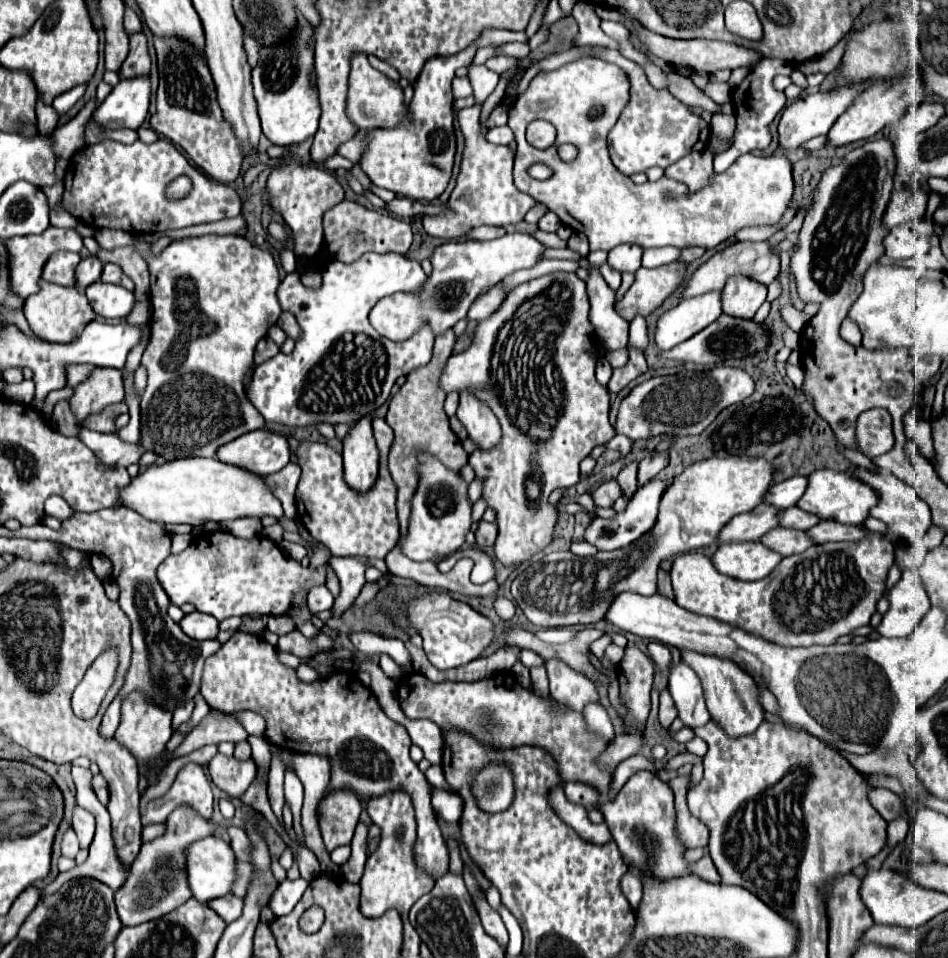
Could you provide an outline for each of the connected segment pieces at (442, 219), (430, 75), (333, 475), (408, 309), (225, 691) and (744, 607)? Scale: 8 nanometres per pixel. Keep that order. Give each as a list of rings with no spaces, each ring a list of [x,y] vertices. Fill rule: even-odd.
[[[480,105],[460,109],[456,119],[460,123],[460,129],[462,129],[462,135],[466,141],[456,187],[448,199],[448,205],[456,205],[456,209],[448,207],[446,211],[442,211],[438,215],[424,215],[422,217],[424,231],[432,237],[458,239],[458,237],[466,235],[466,229],[474,229],[478,225],[506,227],[506,225],[520,223],[524,219],[524,215],[528,213],[528,209],[532,209],[536,205],[536,201],[530,195],[520,193],[514,187],[514,181],[512,181],[514,153],[508,147],[498,147],[498,145],[488,143],[486,137],[480,133],[480,125],[478,125]]]
[[[488,29],[483,31],[482,35],[476,43],[468,47],[466,51],[460,51],[456,55],[450,57],[432,57],[422,73],[418,75],[418,81],[414,81],[414,97],[410,101],[410,121],[402,123],[398,129],[374,129],[366,135],[366,149],[358,161],[358,165],[362,167],[362,171],[370,177],[370,181],[378,187],[384,187],[388,191],[394,191],[396,195],[414,199],[414,201],[432,201],[436,197],[440,197],[450,181],[452,175],[452,165],[454,165],[454,153],[456,153],[456,137],[454,137],[454,111],[452,111],[452,79],[458,67],[468,67],[474,59],[476,49],[488,45],[502,45],[502,43],[510,43],[510,41],[528,41],[526,31],[512,31]]]
[[[374,417],[374,437],[380,449],[380,473],[376,483],[366,493],[358,493],[347,485],[343,477],[342,456],[326,443],[302,441],[296,449],[296,463],[302,469],[302,477],[296,487],[298,519],[314,539],[330,549],[332,555],[384,559],[400,537],[396,517],[396,485],[388,471],[388,451],[394,433],[384,419]]]
[[[512,231],[512,233],[506,233],[504,237],[500,239],[492,239],[492,241],[450,241],[450,243],[444,243],[442,247],[438,247],[432,255],[432,265],[434,265],[434,271],[432,275],[428,277],[426,285],[424,285],[424,291],[414,295],[414,293],[398,293],[398,295],[390,295],[390,297],[384,297],[380,299],[374,309],[370,311],[370,323],[372,327],[386,339],[390,341],[406,341],[412,337],[412,333],[424,323],[428,321],[432,331],[434,333],[442,333],[446,329],[450,329],[452,325],[456,325],[460,319],[466,319],[466,313],[470,309],[470,303],[478,297],[478,293],[488,287],[488,285],[496,285],[500,283],[504,277],[512,275],[514,271],[518,269],[530,269],[534,267],[542,255],[546,251],[546,245],[536,241],[534,237],[530,235],[524,235],[524,233],[518,233],[518,231]]]
[[[236,631],[214,655],[210,655],[206,659],[206,665],[204,665],[204,675],[202,675],[200,693],[204,697],[206,703],[211,709],[220,709],[220,711],[236,711],[236,709],[250,709],[250,711],[260,711],[262,717],[266,719],[266,737],[270,743],[278,745],[278,747],[288,747],[288,749],[294,749],[294,751],[300,751],[300,753],[320,753],[320,755],[326,755],[330,757],[332,761],[332,779],[330,779],[330,789],[352,789],[358,797],[364,799],[364,803],[368,803],[370,797],[376,797],[376,795],[384,795],[388,791],[394,791],[394,789],[404,789],[406,793],[410,793],[412,797],[412,803],[414,803],[414,809],[416,809],[416,823],[418,823],[418,839],[416,839],[416,859],[418,863],[434,877],[439,879],[442,875],[446,874],[449,870],[449,852],[445,840],[443,839],[440,827],[438,827],[438,821],[436,821],[436,815],[434,815],[434,809],[430,807],[430,783],[426,781],[424,773],[416,767],[416,763],[410,759],[410,735],[406,733],[406,727],[392,721],[380,707],[376,695],[362,685],[362,681],[358,679],[356,673],[334,673],[326,679],[318,679],[314,683],[302,683],[298,677],[296,677],[296,671],[278,663],[276,659],[276,649],[264,641],[264,637],[260,635],[250,635],[250,633],[242,633],[242,631]]]
[[[872,533],[866,541],[852,543],[822,543],[806,549],[804,553],[790,555],[778,563],[778,575],[764,577],[760,581],[738,581],[720,575],[712,561],[700,553],[682,553],[674,559],[670,577],[674,589],[674,601],[696,615],[708,615],[740,629],[748,629],[772,643],[806,647],[806,645],[832,645],[838,637],[852,633],[854,629],[868,625],[872,613],[876,611],[878,599],[884,595],[886,575],[894,565],[894,547],[886,535]]]

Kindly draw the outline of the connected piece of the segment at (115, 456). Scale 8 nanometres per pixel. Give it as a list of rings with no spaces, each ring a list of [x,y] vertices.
[[[80,429],[78,437],[100,457],[104,465],[110,467],[128,467],[130,463],[136,463],[144,453],[142,443],[126,443],[118,435]]]

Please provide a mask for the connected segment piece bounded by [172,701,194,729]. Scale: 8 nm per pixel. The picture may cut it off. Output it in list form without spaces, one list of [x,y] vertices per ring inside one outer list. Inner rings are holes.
[[[188,701],[186,705],[178,707],[174,711],[174,717],[172,717],[172,729],[178,729],[182,723],[190,721],[190,715],[192,715],[192,709],[194,709],[194,701]]]

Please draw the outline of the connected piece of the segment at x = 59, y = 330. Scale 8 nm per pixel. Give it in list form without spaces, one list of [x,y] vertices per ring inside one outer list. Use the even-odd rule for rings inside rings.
[[[40,281],[40,291],[36,295],[30,295],[24,301],[22,311],[26,315],[26,321],[32,329],[32,333],[36,337],[40,337],[44,341],[52,341],[52,343],[74,341],[82,333],[86,323],[96,319],[96,313],[88,305],[86,295],[78,287],[62,287],[62,285],[54,285],[54,283],[46,283],[46,281]]]

